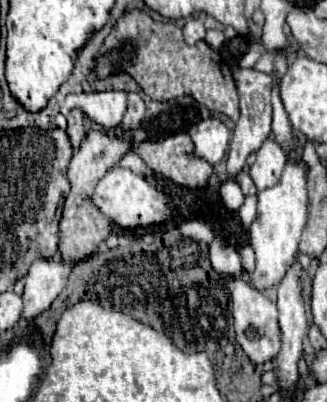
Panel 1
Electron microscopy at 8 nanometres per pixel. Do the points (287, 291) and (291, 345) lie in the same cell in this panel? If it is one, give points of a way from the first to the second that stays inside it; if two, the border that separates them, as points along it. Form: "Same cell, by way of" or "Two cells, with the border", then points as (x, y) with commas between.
Same cell, by way of (302, 328)

